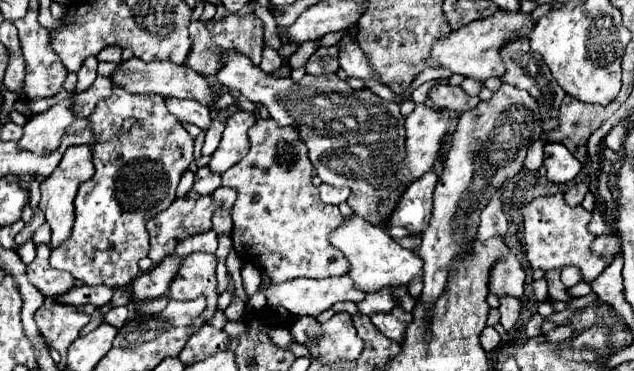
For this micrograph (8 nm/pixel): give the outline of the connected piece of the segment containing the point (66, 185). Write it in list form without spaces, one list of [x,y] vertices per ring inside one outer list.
[[[76,145],[64,151],[60,165],[54,169],[54,173],[40,185],[42,199],[40,199],[40,209],[46,213],[46,223],[52,229],[52,247],[64,243],[68,239],[68,233],[72,231],[74,225],[74,197],[80,187],[80,183],[88,181],[94,175],[94,165],[92,165],[92,149],[88,145]]]

